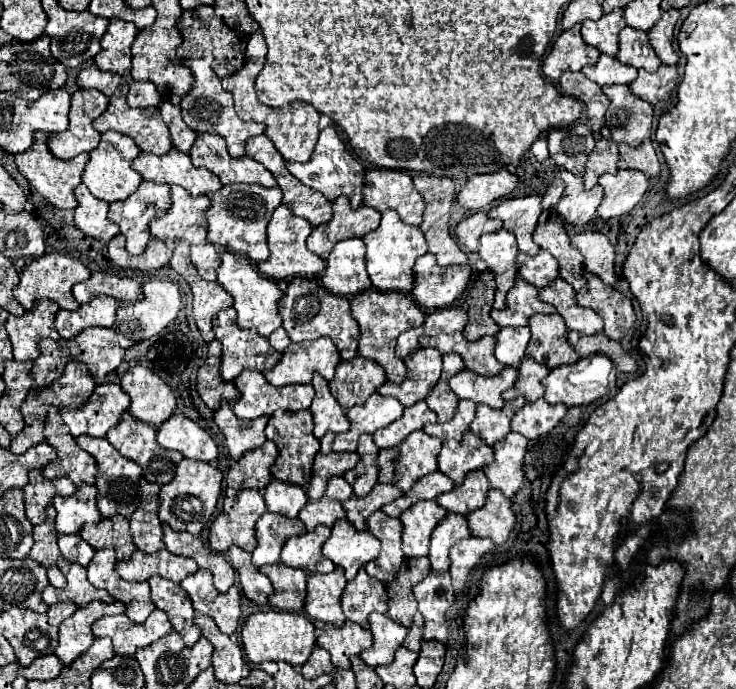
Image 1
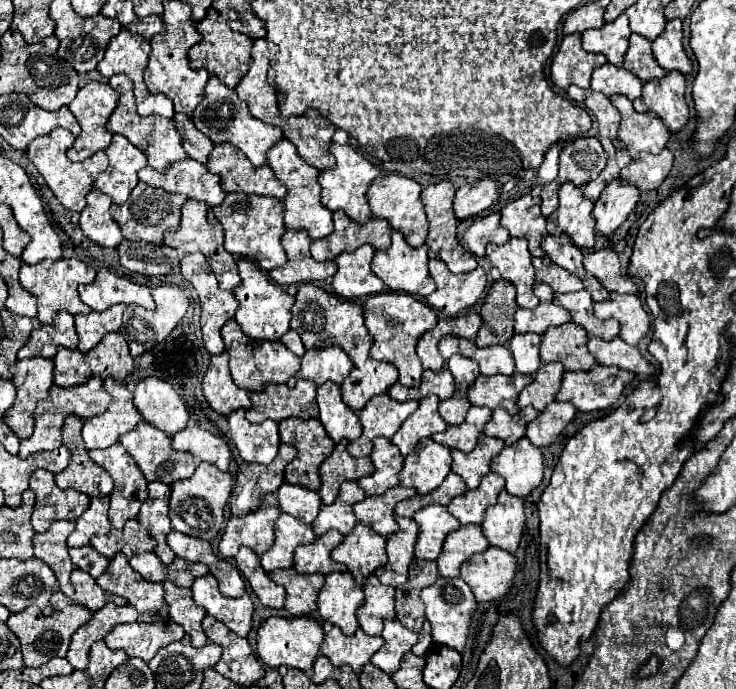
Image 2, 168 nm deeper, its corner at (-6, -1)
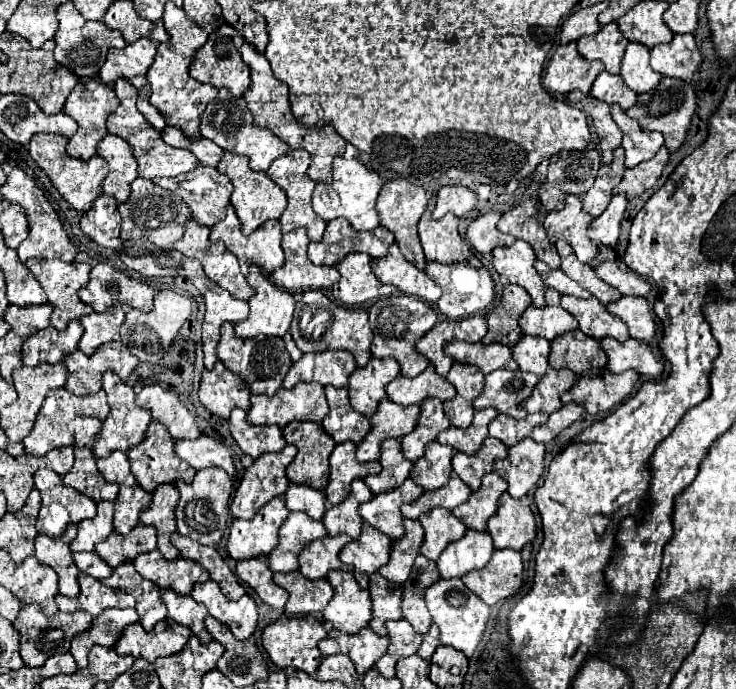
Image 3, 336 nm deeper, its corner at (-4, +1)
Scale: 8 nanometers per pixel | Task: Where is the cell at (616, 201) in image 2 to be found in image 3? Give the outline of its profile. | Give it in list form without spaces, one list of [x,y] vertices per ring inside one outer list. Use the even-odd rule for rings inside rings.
[[[626,193],[614,195],[608,209],[602,215],[598,215],[596,219],[592,219],[590,237],[602,245],[614,247],[618,241],[618,235],[620,235],[620,221],[626,211],[626,205],[628,205]]]

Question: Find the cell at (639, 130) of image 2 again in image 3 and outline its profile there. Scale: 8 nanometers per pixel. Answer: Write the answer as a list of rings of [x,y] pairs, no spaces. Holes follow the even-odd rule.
[[[612,105],[612,119],[622,129],[624,139],[622,147],[626,149],[626,167],[636,167],[642,161],[648,161],[664,145],[664,137],[658,131],[646,131],[640,123],[626,115],[618,105]]]

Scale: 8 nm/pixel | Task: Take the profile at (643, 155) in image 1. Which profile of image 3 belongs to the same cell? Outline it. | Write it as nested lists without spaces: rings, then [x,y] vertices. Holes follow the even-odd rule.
[[[660,147],[652,159],[644,161],[642,165],[636,165],[632,169],[626,169],[622,181],[614,187],[614,193],[626,193],[628,197],[636,197],[636,195],[642,195],[644,191],[652,189],[656,185],[656,181],[660,179],[662,169],[668,163],[668,157],[670,157],[668,149]]]

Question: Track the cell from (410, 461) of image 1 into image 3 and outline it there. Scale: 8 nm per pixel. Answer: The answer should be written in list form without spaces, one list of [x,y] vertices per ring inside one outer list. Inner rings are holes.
[[[432,441],[426,445],[426,453],[414,461],[414,467],[410,471],[410,477],[424,487],[424,491],[440,489],[448,483],[452,475],[450,459],[454,455],[454,449],[450,445],[440,445],[438,441]]]

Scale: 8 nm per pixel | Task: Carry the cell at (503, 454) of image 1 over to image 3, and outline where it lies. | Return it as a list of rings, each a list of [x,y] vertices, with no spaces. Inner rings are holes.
[[[526,437],[508,449],[506,461],[496,461],[494,472],[506,479],[514,499],[524,497],[544,473],[544,445]]]

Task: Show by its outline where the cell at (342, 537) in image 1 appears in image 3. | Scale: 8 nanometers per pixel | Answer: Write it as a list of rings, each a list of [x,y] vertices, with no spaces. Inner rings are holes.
[[[362,525],[362,533],[358,539],[350,541],[340,551],[340,561],[354,565],[354,577],[360,587],[368,587],[370,575],[376,573],[382,565],[386,565],[390,555],[392,539],[374,529],[372,525]]]

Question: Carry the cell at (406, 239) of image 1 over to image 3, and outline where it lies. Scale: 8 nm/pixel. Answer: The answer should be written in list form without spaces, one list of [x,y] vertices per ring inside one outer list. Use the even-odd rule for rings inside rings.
[[[396,243],[390,245],[388,255],[372,259],[372,271],[382,283],[390,283],[402,293],[420,297],[422,301],[436,303],[442,295],[442,289],[422,269],[408,261]]]

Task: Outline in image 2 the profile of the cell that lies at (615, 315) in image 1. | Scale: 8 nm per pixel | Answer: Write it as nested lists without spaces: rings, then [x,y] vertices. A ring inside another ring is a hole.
[[[612,293],[608,301],[594,303],[594,313],[600,319],[620,321],[620,339],[624,339],[628,345],[638,345],[650,331],[650,317],[644,311],[638,295]]]

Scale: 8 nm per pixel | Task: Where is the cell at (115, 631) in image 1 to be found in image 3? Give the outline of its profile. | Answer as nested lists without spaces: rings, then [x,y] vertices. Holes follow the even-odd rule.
[[[170,617],[162,619],[152,631],[146,631],[140,623],[128,625],[118,637],[114,651],[120,655],[142,657],[146,661],[154,661],[158,657],[166,657],[184,649],[190,637],[190,629],[178,625]]]

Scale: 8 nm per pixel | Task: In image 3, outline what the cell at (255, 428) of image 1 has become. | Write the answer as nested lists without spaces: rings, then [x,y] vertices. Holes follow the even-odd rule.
[[[238,407],[230,415],[230,433],[236,439],[238,447],[252,459],[258,459],[268,451],[280,451],[286,445],[280,427],[250,425],[246,423],[246,411]]]

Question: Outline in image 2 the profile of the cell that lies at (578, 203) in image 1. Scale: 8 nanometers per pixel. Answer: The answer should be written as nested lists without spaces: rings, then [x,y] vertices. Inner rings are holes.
[[[564,183],[560,187],[558,209],[548,217],[548,233],[568,233],[572,243],[580,247],[582,253],[588,253],[596,239],[592,209],[594,203],[584,199],[576,185]]]

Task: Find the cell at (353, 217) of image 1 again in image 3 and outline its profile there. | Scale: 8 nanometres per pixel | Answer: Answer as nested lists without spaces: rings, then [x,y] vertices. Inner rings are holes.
[[[338,217],[328,221],[322,241],[308,245],[308,257],[314,265],[336,265],[350,251],[382,257],[388,253],[392,241],[394,235],[382,225],[372,231],[356,231],[348,221]]]

